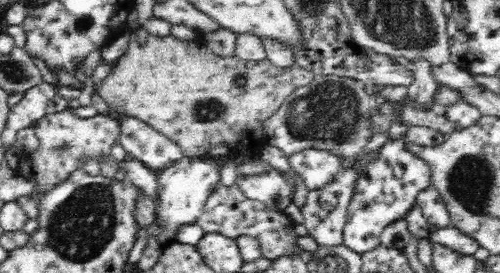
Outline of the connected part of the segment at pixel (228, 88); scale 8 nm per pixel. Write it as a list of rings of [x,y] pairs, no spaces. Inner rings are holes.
[[[145,29],[131,32],[125,53],[114,62],[112,72],[95,84],[93,95],[98,95],[116,116],[130,116],[143,120],[154,130],[173,140],[187,158],[206,159],[212,150],[217,154],[261,156],[262,148],[268,146],[264,125],[299,86],[304,85],[311,75],[302,70],[290,70],[274,66],[268,58],[249,61],[234,54],[231,57],[218,56],[203,40],[182,41],[172,36],[158,37]],[[244,79],[240,86],[237,82]]]

